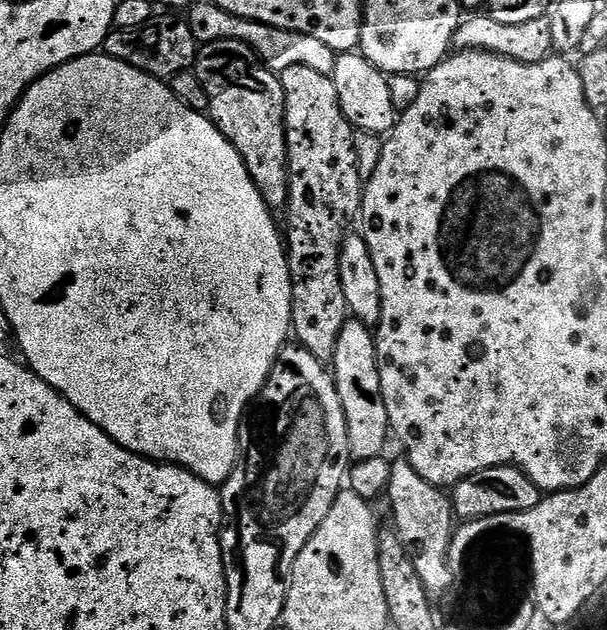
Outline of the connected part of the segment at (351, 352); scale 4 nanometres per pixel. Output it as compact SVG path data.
M354 317L348 318L347 324L337 337L333 378L337 393L341 397L341 409L345 413L352 460L380 458L384 454L383 446L387 443L387 435L389 439L391 422L385 409L385 397L381 393L379 348L372 328L366 327Z

